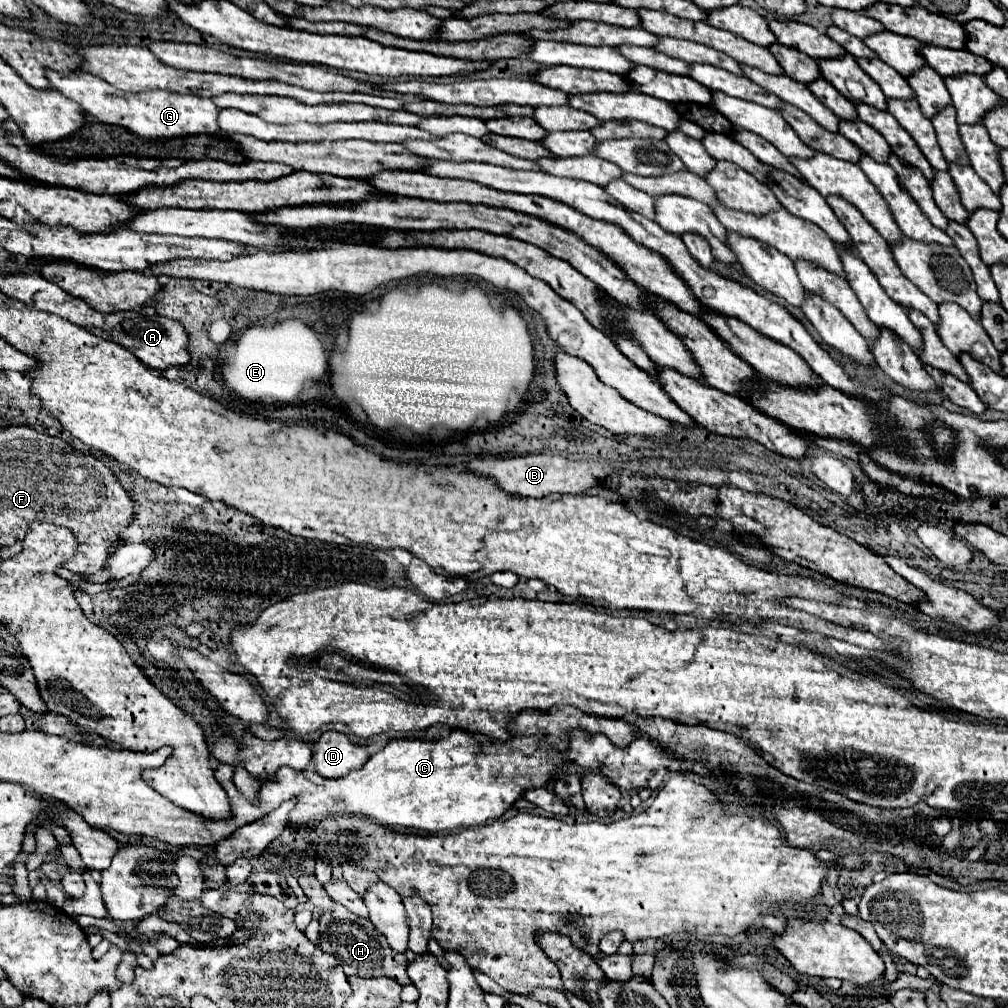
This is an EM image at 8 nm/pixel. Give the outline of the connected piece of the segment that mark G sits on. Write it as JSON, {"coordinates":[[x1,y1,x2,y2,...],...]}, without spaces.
{"coordinates":[[45,69,45,77,53,85,53,89,61,91,65,97,79,103,85,109,85,113,93,115,101,123,121,125,145,139,167,139,167,137,215,133,219,129,217,107,207,97,199,97,193,93,173,93,163,89,151,89,145,93,117,93,113,85,85,71,73,71,63,75,53,69]]}

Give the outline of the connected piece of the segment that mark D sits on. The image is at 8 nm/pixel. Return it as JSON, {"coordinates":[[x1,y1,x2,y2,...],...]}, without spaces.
{"coordinates":[[325,731,319,741,313,743,313,769,327,779,345,777,361,769,367,757,369,753,365,747,351,743,347,735,337,731]]}

